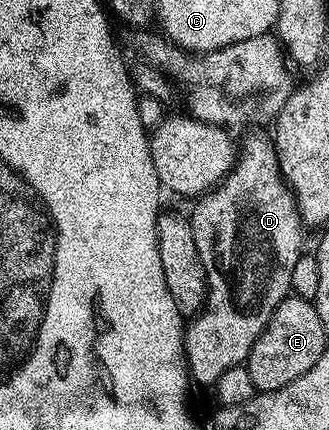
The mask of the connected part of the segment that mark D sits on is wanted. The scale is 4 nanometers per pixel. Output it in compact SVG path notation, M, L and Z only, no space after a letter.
M260 133L245 139L232 170L193 205L190 220L202 267L206 267L208 300L187 326L184 355L195 384L212 387L222 371L247 362L270 315L289 296L294 263L306 249L306 221L281 172L275 144Z

